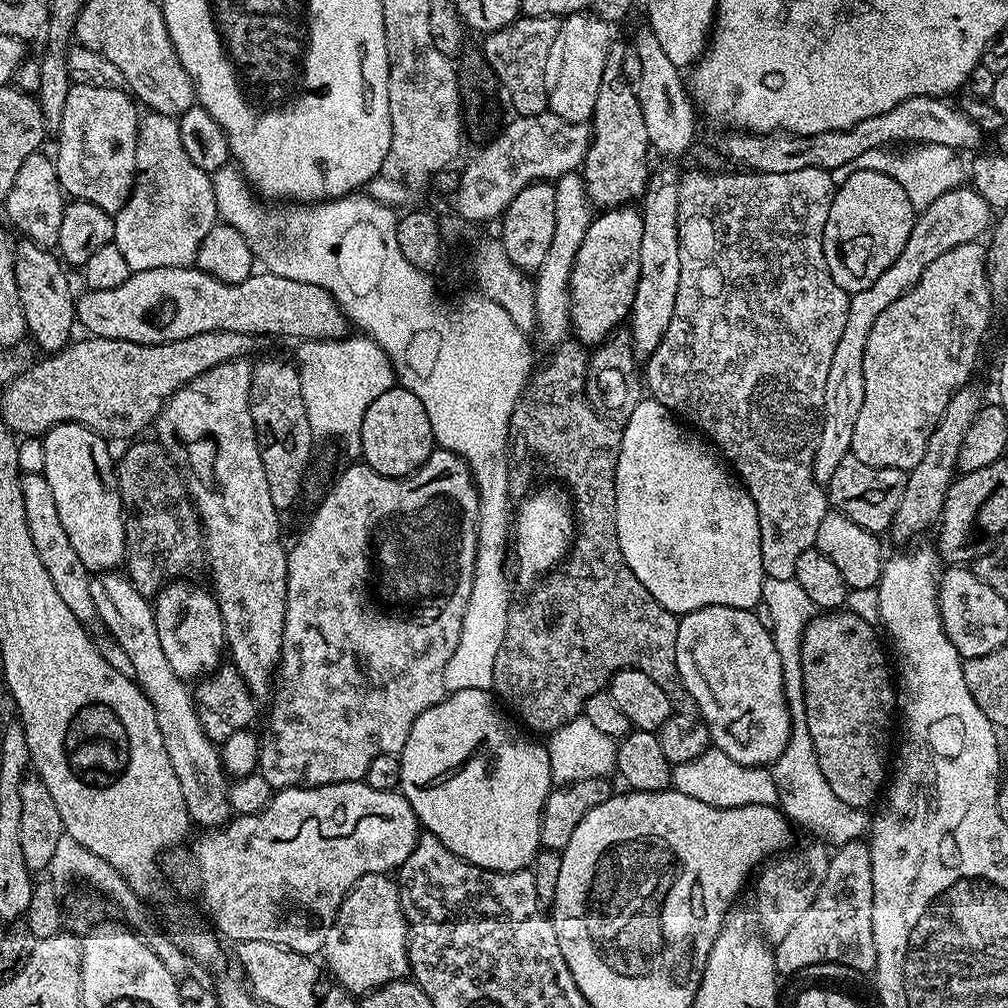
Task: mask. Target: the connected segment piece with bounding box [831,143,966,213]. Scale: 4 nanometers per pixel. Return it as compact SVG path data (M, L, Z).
M921 143L919 146L909 148L912 148L909 152L896 152L900 150L893 150L888 146L866 150L866 154L854 158L851 164L831 169L832 179L836 182L845 180L854 169L878 170L882 174L894 178L894 182L898 182L902 186L902 190L906 190L906 198L910 198L912 207L916 209L917 213L924 212L934 201L942 198L942 194L959 188L965 183L966 164L965 161L964 164L960 161L961 153L957 149L928 143Z

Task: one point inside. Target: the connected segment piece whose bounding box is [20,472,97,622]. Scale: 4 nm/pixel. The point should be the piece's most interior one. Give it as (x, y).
(72, 580)

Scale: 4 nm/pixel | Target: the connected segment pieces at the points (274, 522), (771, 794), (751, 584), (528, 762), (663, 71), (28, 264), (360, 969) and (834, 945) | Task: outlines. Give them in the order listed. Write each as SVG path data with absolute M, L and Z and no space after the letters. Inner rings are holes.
M247 359L227 360L224 364L214 366L206 370L198 378L194 378L188 384L183 384L173 396L169 396L164 402L164 408L154 421L155 439L164 448L173 464L180 470L180 476L184 479L184 485L188 491L188 497L192 499L192 505L196 507L196 513L200 517L203 537L203 555L208 556L208 568L212 571L211 591L216 597L220 613L224 619L224 638L227 651L232 651L231 663L240 671L244 681L248 683L248 689L257 698L267 697L270 685L274 680L274 673L280 663L280 651L282 650L282 634L284 633L284 619L286 618L286 582L288 581L288 552L286 544L280 541L280 516L281 513L274 506L270 498L270 486L266 482L266 469L262 466L262 454L258 450L258 438L254 430L254 422L250 414L250 382L252 381L253 365Z
M714 746L690 762L675 765L672 769L671 787L715 808L741 808L767 804L776 806L780 803L778 786L775 784L773 773L767 767L739 764Z
M651 398L641 399L640 404L634 406L634 414L630 414L630 418L622 426L620 451L616 453L616 525L618 526L618 542L624 555L624 561L630 566L630 570L636 575L638 582L642 582L642 586L646 586L648 593L663 608L671 612L683 614L706 606L734 606L735 608L752 610L757 604L761 603L765 579L764 567L762 566L758 510L750 498L748 489L725 467L721 457L699 435L696 435L696 437L691 436L691 434L696 435L689 431L667 408Z
M483 688L458 690L448 692L430 710L418 714L414 726L410 726L406 746L398 753L399 791L410 802L421 825L454 855L492 872L518 872L527 869L541 851L540 815L554 785L547 747L531 740L536 739L531 735L523 736L521 729L496 709L495 703L493 693Z
M643 30L636 36L636 56L640 59L640 84L635 85L636 97L642 106L642 118L646 118L646 134L649 145L664 156L680 156L693 147L696 136L696 116L693 101L686 89L681 69L666 58L658 38L651 30Z
M21 239L16 244L16 281L22 302L24 327L27 335L41 348L41 353L61 352L68 347L72 336L72 324L77 323L76 305L72 288L68 285L65 265L46 248L39 248L32 240Z
M379 872L366 874L342 902L334 922L330 926L330 934L326 934L322 959L328 963L337 985L353 997L360 998L396 980L403 980L409 975L408 962L408 921L404 918L404 907L400 901L400 885L391 875Z
M863 839L841 844L829 855L826 878L802 918L774 945L776 971L781 977L792 976L815 964L845 964L856 972L871 973L876 967L872 903L874 878L870 850Z

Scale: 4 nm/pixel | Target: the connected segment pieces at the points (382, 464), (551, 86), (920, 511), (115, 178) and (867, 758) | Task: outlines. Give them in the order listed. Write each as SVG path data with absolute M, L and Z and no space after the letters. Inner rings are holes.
M393 386L390 390L378 394L378 398L370 402L362 418L358 443L360 452L364 455L361 456L363 463L378 474L411 476L434 451L432 427L430 418L426 418L426 406L422 406L422 402L418 402L418 398L410 394L410 390L399 386Z
M576 12L563 17L558 38L550 46L550 58L546 58L546 86L548 107L558 118L582 124L592 119L594 102L598 102L598 86L602 86L602 70L606 70L610 43L609 21L587 12Z
M973 386L960 388L950 398L946 404L946 410L934 430L930 434L930 442L926 446L926 454L922 454L922 462L914 466L908 473L906 490L902 494L902 502L898 502L898 510L892 519L890 537L900 546L908 546L915 536L920 536L928 527L933 527L936 521L939 521L940 511L944 505L944 499L948 493L948 487L952 485L958 469L956 462L958 460L958 450L962 446L962 438L966 436L966 430L976 421L982 407L980 392Z
M73 83L58 133L60 153L54 156L60 187L69 197L90 202L109 214L119 212L128 201L136 179L135 107L133 97L123 87Z
M824 610L812 617L812 620L805 626L804 636L801 638L801 662L802 662L802 682L805 688L806 722L809 723L810 738L813 739L813 748L816 751L818 764L822 768L822 774L826 776L834 794L841 800L849 803L850 806L863 810L870 809L876 800L876 795L881 795L886 784L886 777L890 772L890 764L884 759L888 756L888 743L892 740L892 716L894 720L894 709L898 704L898 692L894 687L894 672L890 667L890 660L884 657L884 652L880 649L880 640L876 637L876 632L871 628L869 621L865 617L859 616L857 612L851 610Z

